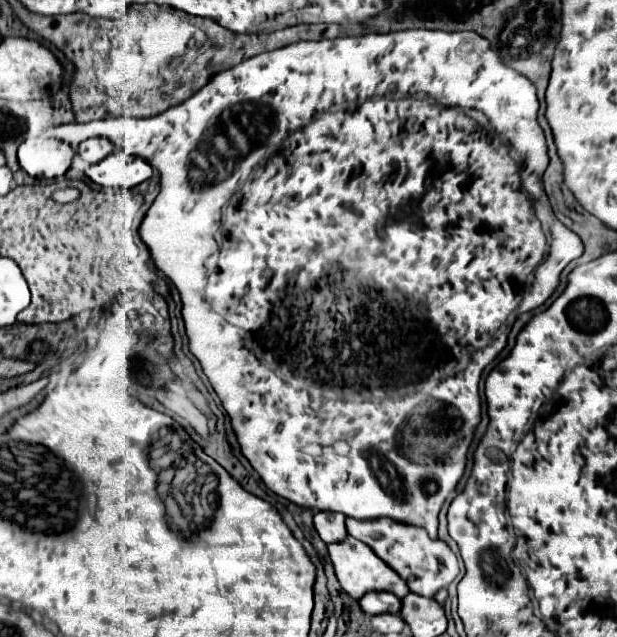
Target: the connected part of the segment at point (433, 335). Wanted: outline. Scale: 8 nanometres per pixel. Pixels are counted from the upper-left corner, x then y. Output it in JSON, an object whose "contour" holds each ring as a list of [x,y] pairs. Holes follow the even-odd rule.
{"contour":[[[403,30],[403,32],[389,32],[389,34],[367,34],[367,36],[359,36],[359,38],[353,38],[353,36],[345,36],[345,38],[333,38],[333,40],[319,40],[319,42],[297,42],[297,44],[289,44],[289,46],[285,46],[285,48],[279,48],[279,50],[271,50],[271,52],[265,52],[265,54],[259,54],[259,56],[253,56],[253,58],[249,58],[249,60],[245,60],[245,62],[241,62],[241,64],[237,64],[237,66],[235,66],[235,68],[229,68],[229,70],[223,70],[223,72],[219,72],[219,74],[217,74],[217,76],[213,76],[213,78],[211,78],[211,82],[209,82],[209,84],[207,84],[207,86],[205,86],[205,88],[201,88],[201,90],[199,90],[199,92],[197,92],[197,94],[195,94],[195,96],[191,96],[191,98],[189,98],[189,100],[185,100],[185,102],[183,102],[183,104],[179,104],[179,106],[175,106],[175,108],[169,108],[169,110],[167,110],[167,112],[163,112],[163,114],[159,114],[159,116],[153,116],[153,118],[143,118],[143,120],[141,120],[141,118],[123,118],[123,116],[121,116],[121,118],[105,118],[105,120],[93,120],[93,122],[87,122],[87,124],[77,124],[77,122],[71,122],[71,124],[61,124],[61,126],[55,126],[55,128],[53,128],[53,130],[51,130],[51,134],[53,134],[53,136],[55,136],[55,138],[57,138],[57,140],[63,140],[63,142],[67,142],[67,144],[69,144],[69,146],[73,146],[73,148],[75,148],[75,146],[77,146],[77,144],[81,144],[81,140],[87,140],[87,138],[93,138],[93,136],[101,136],[101,138],[103,138],[103,136],[105,136],[105,138],[109,138],[109,140],[113,140],[113,144],[115,144],[115,146],[117,146],[117,148],[123,148],[123,150],[125,150],[125,152],[127,152],[127,154],[137,154],[137,156],[141,156],[141,158],[145,158],[145,160],[147,160],[147,162],[149,162],[149,164],[151,164],[151,166],[155,166],[155,168],[157,168],[157,170],[159,170],[159,174],[161,174],[161,192],[159,192],[159,196],[157,196],[157,198],[155,198],[155,202],[153,202],[153,206],[151,206],[151,208],[149,208],[149,212],[147,212],[147,214],[145,214],[145,218],[143,218],[143,224],[141,224],[141,228],[139,228],[139,232],[141,232],[141,238],[143,238],[143,242],[145,242],[145,244],[147,244],[147,246],[149,246],[149,252],[151,252],[151,258],[153,258],[153,262],[155,262],[155,264],[157,264],[157,268],[159,268],[159,270],[161,270],[161,272],[165,272],[165,274],[167,274],[167,276],[169,276],[169,278],[171,278],[171,280],[173,280],[173,284],[175,284],[175,286],[177,286],[177,290],[179,290],[179,294],[181,294],[181,300],[183,300],[183,320],[185,320],[185,328],[187,328],[187,336],[189,336],[189,348],[191,348],[191,352],[193,352],[193,354],[195,354],[195,356],[197,356],[197,358],[199,358],[199,362],[201,362],[201,366],[203,366],[203,372],[205,372],[205,374],[207,374],[207,378],[209,378],[209,382],[211,382],[211,384],[213,384],[213,388],[215,388],[215,392],[217,392],[217,396],[219,396],[219,398],[221,398],[221,404],[223,404],[223,408],[225,408],[225,412],[227,412],[227,414],[229,414],[229,418],[231,418],[231,426],[233,426],[233,430],[235,430],[235,434],[237,434],[237,440],[239,440],[239,444],[241,444],[241,452],[243,452],[243,454],[245,454],[245,456],[247,456],[247,460],[249,460],[249,462],[251,462],[251,466],[253,466],[253,468],[255,468],[255,470],[257,470],[257,472],[259,472],[259,476],[261,476],[261,478],[263,478],[263,482],[265,482],[265,484],[267,484],[267,488],[269,488],[269,490],[273,490],[273,492],[275,492],[275,494],[279,494],[279,496],[283,496],[283,498],[287,498],[287,500],[291,500],[291,502],[295,502],[295,504],[297,504],[297,506],[303,506],[303,508],[313,508],[313,510],[331,510],[331,512],[341,512],[341,514],[345,514],[345,516],[353,516],[353,518],[361,518],[361,520],[367,520],[367,518],[381,518],[381,516],[389,516],[389,518],[393,518],[393,520],[399,520],[399,522],[409,522],[409,524],[415,524],[415,526],[423,526],[423,528],[425,528],[425,530],[427,530],[427,532],[429,532],[429,536],[431,536],[431,538],[437,538],[437,514],[439,514],[439,510],[441,510],[441,504],[443,504],[443,502],[445,502],[445,498],[447,498],[447,496],[449,496],[449,492],[451,492],[451,490],[453,490],[453,488],[455,488],[455,484],[457,484],[457,482],[459,482],[459,478],[461,478],[461,474],[463,474],[463,470],[465,470],[465,465],[466,465],[466,460],[467,460],[467,459],[466,459],[466,454],[467,454],[467,451],[468,451],[468,448],[469,448],[469,446],[470,446],[470,444],[471,444],[471,441],[472,441],[472,439],[473,439],[473,435],[474,435],[474,431],[475,431],[475,426],[477,426],[477,424],[479,424],[479,420],[481,420],[481,400],[479,400],[479,378],[481,378],[481,372],[483,372],[483,368],[485,368],[485,366],[487,366],[487,364],[490,364],[490,363],[491,363],[491,362],[493,362],[493,360],[494,360],[494,359],[495,359],[495,358],[496,358],[496,357],[497,357],[497,356],[498,356],[498,355],[499,355],[499,353],[500,353],[500,352],[501,352],[501,351],[502,351],[502,350],[503,350],[503,349],[504,349],[504,348],[505,348],[505,346],[506,346],[506,344],[507,344],[507,339],[508,339],[508,335],[509,335],[509,333],[510,333],[510,331],[511,331],[511,328],[512,328],[512,326],[513,326],[513,324],[514,324],[514,322],[515,322],[515,320],[516,320],[516,319],[517,319],[517,317],[518,317],[518,316],[519,316],[519,314],[521,314],[521,313],[522,313],[522,312],[530,312],[530,311],[532,311],[532,310],[534,310],[534,309],[536,309],[536,308],[537,308],[537,307],[539,307],[539,306],[540,306],[540,305],[542,305],[542,304],[543,304],[543,303],[544,303],[544,302],[545,302],[545,301],[546,301],[546,300],[547,300],[547,299],[548,299],[548,298],[549,298],[549,297],[550,297],[550,296],[551,296],[551,294],[552,294],[552,293],[553,293],[553,292],[554,292],[554,291],[555,291],[555,288],[557,288],[557,284],[559,284],[559,274],[561,274],[561,270],[563,270],[563,268],[565,268],[565,266],[567,266],[567,264],[569,264],[569,262],[571,262],[571,260],[575,260],[575,258],[579,258],[579,256],[581,256],[581,254],[583,254],[583,242],[581,242],[581,238],[579,238],[579,236],[577,236],[577,234],[573,234],[573,232],[571,232],[571,230],[569,230],[569,228],[565,228],[565,226],[563,226],[563,224],[561,224],[561,222],[559,222],[559,220],[557,220],[557,219],[556,219],[556,218],[555,218],[555,217],[554,217],[554,223],[553,223],[553,225],[552,225],[552,226],[551,226],[551,232],[552,232],[552,233],[553,233],[553,240],[552,240],[552,243],[551,243],[551,249],[550,249],[550,252],[549,252],[549,255],[548,255],[548,257],[547,257],[547,258],[546,258],[546,259],[545,259],[545,258],[543,258],[543,256],[545,256],[545,250],[547,250],[547,244],[545,244],[545,234],[543,234],[543,230],[541,230],[541,224],[539,224],[539,222],[537,222],[537,216],[535,216],[535,208],[533,208],[533,200],[531,200],[531,196],[529,196],[529,194],[527,194],[527,192],[525,192],[525,190],[527,190],[527,188],[531,188],[531,176],[536,176],[536,177],[537,177],[537,180],[538,180],[538,182],[539,182],[539,185],[540,185],[540,187],[541,187],[541,188],[543,188],[543,186],[542,186],[542,176],[543,176],[543,174],[544,174],[544,172],[545,172],[545,170],[546,170],[546,168],[547,168],[547,166],[548,166],[548,164],[549,164],[549,154],[547,154],[547,144],[545,144],[545,134],[543,134],[543,128],[541,128],[541,126],[539,126],[539,122],[537,122],[537,110],[539,110],[539,100],[537,100],[537,94],[535,94],[535,86],[533,86],[533,84],[531,84],[531,82],[529,82],[529,80],[527,80],[527,78],[525,78],[525,76],[521,76],[521,74],[517,74],[517,72],[515,72],[515,70],[511,70],[511,68],[509,68],[509,66],[505,66],[505,64],[501,64],[501,60],[499,60],[499,56],[497,56],[497,54],[495,54],[495,52],[493,52],[493,50],[491,50],[491,48],[489,48],[489,42],[487,42],[487,40],[485,40],[485,38],[481,38],[481,36],[479,36],[479,34],[473,34],[473,32],[437,32],[437,30]],[[477,110],[479,110],[479,112],[483,112],[483,114],[485,114],[485,116],[487,116],[487,118],[489,118],[489,122],[491,122],[491,126],[493,126],[493,128],[495,128],[495,130],[493,130],[493,128],[491,128],[491,130],[489,130],[489,128],[485,128],[485,126],[481,126],[481,124],[479,124],[479,122],[477,122],[477,120],[475,120],[475,118],[473,118],[473,116],[471,116],[471,112],[477,112]],[[511,150],[513,150],[513,158],[515,158],[515,160],[521,160],[521,161],[520,161],[520,184],[519,184],[519,166],[517,166],[517,162],[515,162],[515,160],[513,160],[513,158],[511,158],[511,156],[509,156],[509,152],[511,152]],[[265,160],[267,160],[267,164],[265,164],[265,168],[261,168],[261,170],[257,170],[257,172],[255,172],[255,176],[253,176],[253,180],[249,180],[249,176],[251,176],[251,172],[253,172],[253,170],[255,170],[255,166],[261,166],[261,164],[263,164],[263,162],[265,162]],[[239,188],[243,188],[243,194],[241,194],[241,202],[231,202],[231,196],[235,196],[235,194],[237,194],[237,190],[239,190]],[[531,272],[534,272],[534,277],[535,277],[535,279],[534,279],[534,282],[533,282],[533,284],[529,284],[529,290],[527,290],[527,292],[525,292],[525,290],[523,290],[523,288],[525,288],[525,282],[527,282],[527,276],[529,276],[529,274],[531,274]],[[381,320],[383,320],[383,344],[415,344],[415,348],[405,348],[405,350],[375,350],[375,356],[373,356],[373,358],[375,358],[375,360],[373,360],[373,362],[377,362],[377,374],[375,374],[375,372],[369,372],[369,370],[363,370],[363,364],[361,364],[361,372],[357,372],[357,370],[355,370],[355,368],[359,368],[359,366],[355,366],[355,364],[357,364],[357,360],[359,360],[359,356],[353,356],[353,350],[361,350],[361,340],[363,340],[363,338],[361,338],[361,336],[369,336],[369,340],[377,340],[377,342],[381,342]],[[262,353],[263,353],[263,356],[265,356],[265,360],[267,360],[267,362],[277,362],[277,364],[278,364],[278,365],[273,365],[273,366],[272,366],[272,369],[269,369],[269,368],[267,368],[267,366],[263,366],[263,362],[262,362],[262,361],[261,361],[261,358],[260,358],[260,355],[261,355],[261,354],[262,354]],[[463,358],[465,358],[465,362],[467,362],[467,364],[465,364],[465,366],[463,366],[463,368],[461,368],[461,370],[457,370],[457,372],[455,372],[455,374],[453,374],[453,376],[447,376],[447,374],[443,374],[443,372],[437,372],[437,370],[445,370],[445,366],[449,366],[449,362],[459,362],[459,360],[463,360]],[[433,386],[437,386],[437,388],[435,388],[435,390],[433,390],[433,392],[431,392],[431,396],[433,396],[433,398],[431,398],[431,402],[425,402],[425,401],[426,401],[426,399],[425,399],[425,397],[424,397],[424,393],[423,393],[423,391],[422,391],[422,390],[429,390],[429,388],[433,388]],[[309,444],[321,444],[321,446],[323,446],[323,448],[325,448],[325,450],[323,450],[323,456],[309,456],[309,454],[307,454],[307,452],[305,452],[305,450],[303,450],[303,448],[305,448],[305,446],[309,446]],[[403,454],[409,454],[409,458],[417,458],[417,462],[435,462],[435,464],[417,464],[417,462],[411,462],[411,460],[409,460],[409,458],[405,458],[405,456],[403,456]]]}

